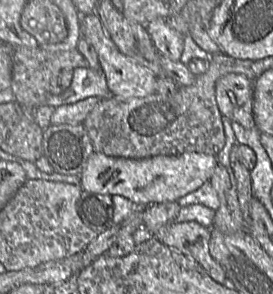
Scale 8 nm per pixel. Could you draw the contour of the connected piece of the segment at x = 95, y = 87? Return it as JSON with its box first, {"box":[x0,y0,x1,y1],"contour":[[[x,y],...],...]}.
{"box":[46,67,113,108],"contour":[[[79,67],[73,70],[70,86],[63,93],[51,96],[46,104],[57,108],[58,106],[77,103],[89,97],[110,99],[113,96],[103,71]]]}

